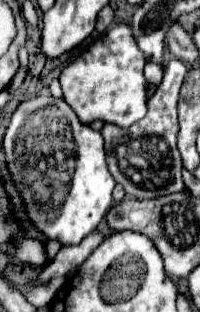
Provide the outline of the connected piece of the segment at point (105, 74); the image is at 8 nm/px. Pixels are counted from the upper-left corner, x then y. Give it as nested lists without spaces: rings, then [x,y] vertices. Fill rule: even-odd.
[[[117,24],[103,38],[97,38],[81,58],[63,70],[59,82],[65,101],[84,124],[103,120],[129,128],[147,114],[147,80],[143,78],[145,62],[147,60],[137,48],[131,28],[127,24]]]

